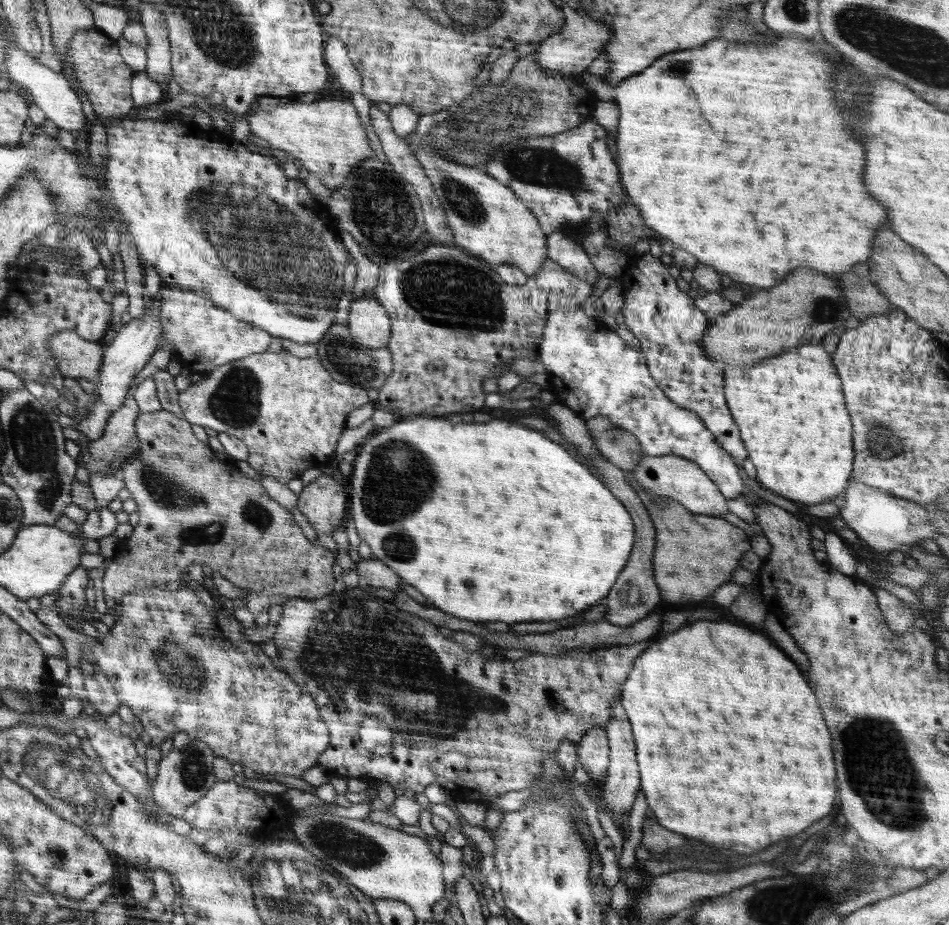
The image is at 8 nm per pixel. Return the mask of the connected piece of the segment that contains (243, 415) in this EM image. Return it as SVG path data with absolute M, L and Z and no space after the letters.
M264 351L258 355L250 355L246 356L245 359L226 363L224 366L220 366L216 368L216 370L206 373L202 380L190 384L188 389L180 391L178 393L178 400L186 420L188 420L190 424L198 424L198 426L203 427L208 426L208 428L212 428L212 430L216 430L218 433L226 433L242 440L249 451L247 462L257 473L261 476L272 477L280 484L288 485L292 479L300 478L306 470L316 468L318 464L320 464L320 470L322 470L322 466L330 466L330 458L332 458L332 454L336 452L338 440L340 439L340 435L342 435L342 430L344 430L344 414L346 414L346 418L348 418L348 414L350 414L352 410L356 410L356 408L368 404L368 396L366 396L367 390L362 390L360 386L354 388L354 384L348 386L348 384L350 384L348 376L350 376L350 372L348 372L348 374L334 374L334 372L330 372L330 368L326 368L326 364L322 364L322 356L302 358L284 351L280 353Z

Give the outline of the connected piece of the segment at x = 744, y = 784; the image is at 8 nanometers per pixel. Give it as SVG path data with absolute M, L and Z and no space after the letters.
M700 620L692 626L686 625L679 628L674 634L670 633L668 638L660 637L654 640L636 660L633 660L633 667L621 688L620 701L624 710L628 710L628 720L632 724L632 732L636 738L634 740L636 742L636 760L638 760L638 768L640 768L642 790L646 794L648 806L656 814L658 824L662 824L664 828L668 828L672 832L684 834L688 838L696 838L704 844L726 846L738 854L754 854L774 842L792 840L794 836L804 832L808 826L812 826L814 822L824 818L834 808L836 768L834 768L834 758L832 758L832 748L830 748L830 732L826 734L822 710L818 708L812 688L808 686L806 680L796 680L798 676L802 676L800 668L796 668L788 658L784 658L784 654L776 646L772 646L762 634L748 632L748 630L728 624L728 622Z

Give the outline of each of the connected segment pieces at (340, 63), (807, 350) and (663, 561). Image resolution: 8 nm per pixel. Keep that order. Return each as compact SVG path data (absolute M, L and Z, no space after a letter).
M329 37L325 48L326 64L334 72L335 78L344 90L352 93L361 92L362 79L354 68L353 62L347 53L346 45L336 37Z
M810 344L792 348L790 352L762 360L752 368L726 367L723 370L723 386L728 408L750 454L748 458L756 466L760 486L806 506L833 502L842 494L853 470L852 424L844 404L840 378L822 346Z
M624 471L624 477L644 503L655 528L652 564L663 603L704 601L710 598L716 588L730 583L733 572L739 568L742 554L751 548L748 535L722 516L694 514L672 500L654 502L651 494L642 488L638 480L634 480L630 471Z

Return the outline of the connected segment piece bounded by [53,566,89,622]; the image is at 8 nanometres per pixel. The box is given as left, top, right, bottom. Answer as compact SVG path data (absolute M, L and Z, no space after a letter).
M80 566L74 570L74 572L69 576L69 579L66 580L66 583L62 586L60 590L60 599L58 599L58 607L54 606L53 608L59 612L62 611L67 616L71 615L72 611L79 612L79 620L75 621L88 621L81 616L81 612L84 609L88 609L86 603L85 591L87 590L88 585L88 569L86 567Z

